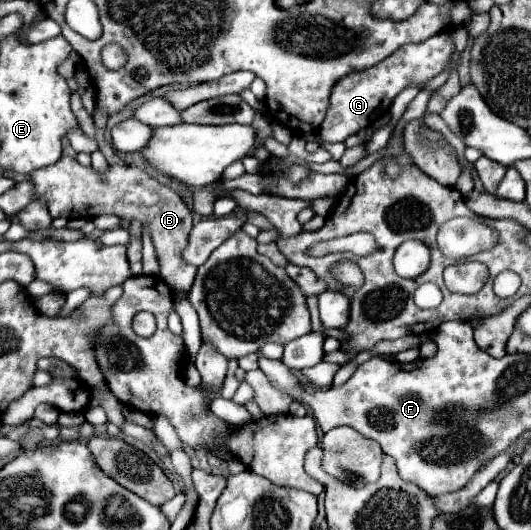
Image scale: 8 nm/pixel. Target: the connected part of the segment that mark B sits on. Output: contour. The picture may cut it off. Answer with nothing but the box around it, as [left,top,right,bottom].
[31,157,197,291]

